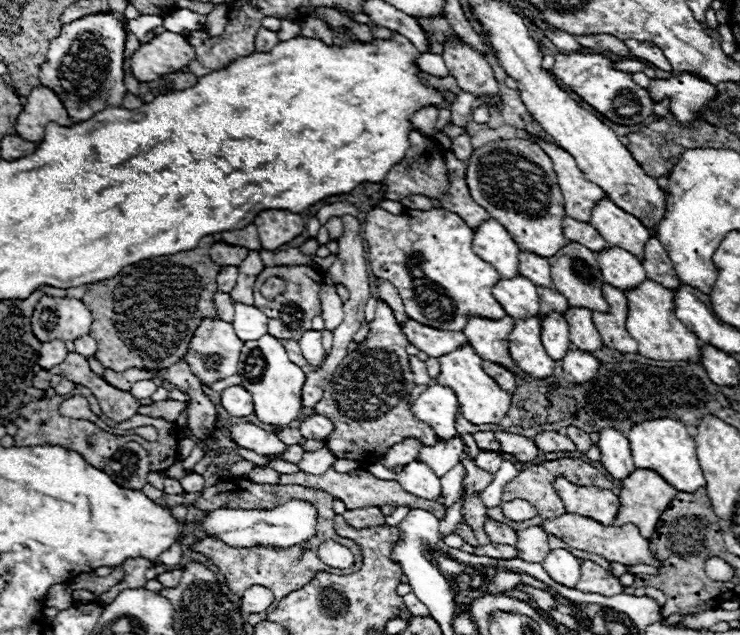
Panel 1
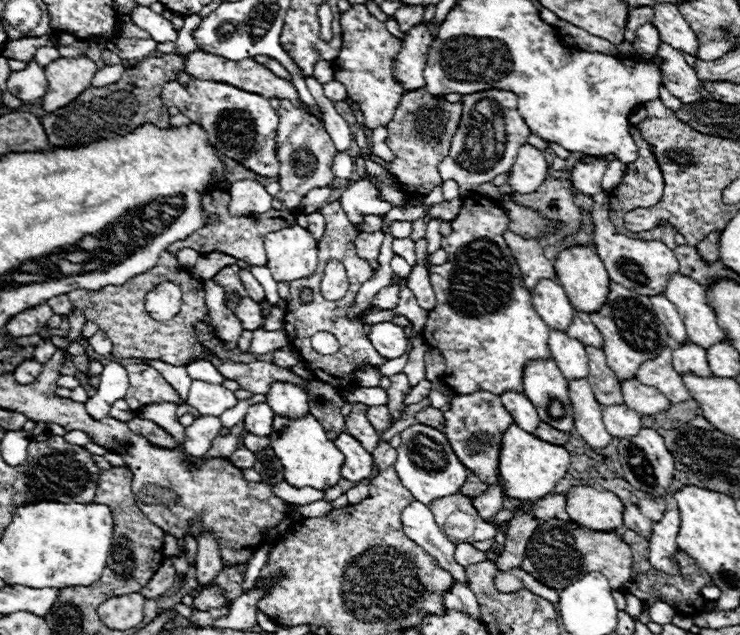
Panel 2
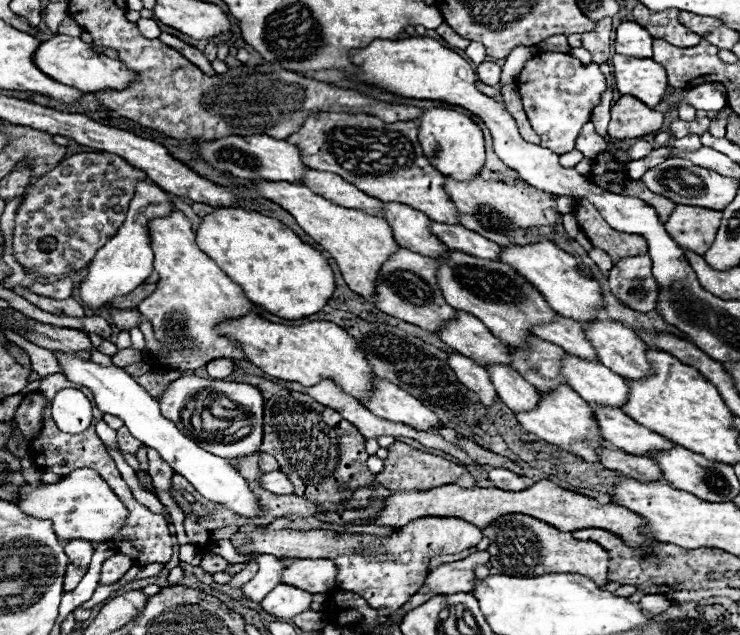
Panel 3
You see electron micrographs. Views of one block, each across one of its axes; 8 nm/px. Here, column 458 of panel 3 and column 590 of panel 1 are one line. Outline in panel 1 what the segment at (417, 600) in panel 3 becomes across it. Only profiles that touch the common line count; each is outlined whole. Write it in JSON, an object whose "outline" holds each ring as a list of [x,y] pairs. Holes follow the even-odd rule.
{"outline":[[[582,560],[582,576],[580,584],[576,586],[582,592],[594,592],[602,596],[614,596],[624,592],[624,584],[614,574],[606,572],[602,566],[590,560]]]}

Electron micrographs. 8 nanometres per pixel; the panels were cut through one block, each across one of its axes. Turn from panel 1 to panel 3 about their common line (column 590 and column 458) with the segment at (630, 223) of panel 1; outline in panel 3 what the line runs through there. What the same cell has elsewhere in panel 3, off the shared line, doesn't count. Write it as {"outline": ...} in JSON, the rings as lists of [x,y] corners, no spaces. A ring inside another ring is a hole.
{"outline":[[[316,112],[288,142],[302,150],[302,160],[308,168],[334,172],[368,196],[382,202],[406,204],[424,212],[432,222],[460,224],[458,210],[444,190],[444,176],[430,166],[422,152],[416,122],[386,124],[370,114]]]}

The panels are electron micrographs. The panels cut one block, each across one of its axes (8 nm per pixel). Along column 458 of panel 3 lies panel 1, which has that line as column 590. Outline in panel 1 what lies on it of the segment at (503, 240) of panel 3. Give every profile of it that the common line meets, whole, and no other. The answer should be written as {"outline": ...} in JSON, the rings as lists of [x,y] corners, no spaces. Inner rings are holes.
{"outline":[[[542,140],[538,144],[544,148],[544,152],[548,152],[548,156],[552,156],[552,162],[556,164],[556,180],[562,188],[566,216],[578,222],[590,222],[592,208],[604,198],[602,188],[586,180],[584,172],[576,166],[576,160],[566,150]]]}

